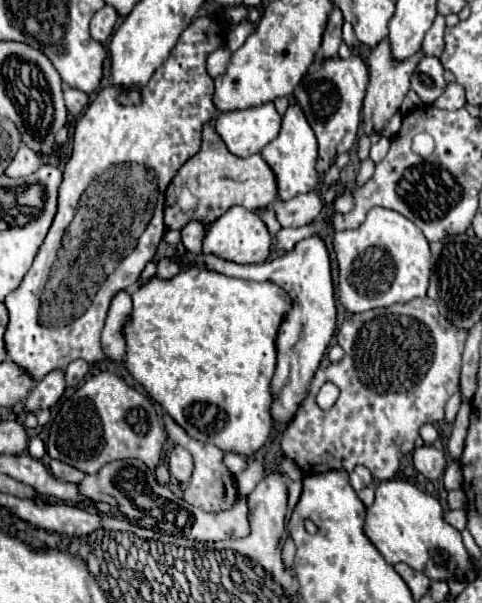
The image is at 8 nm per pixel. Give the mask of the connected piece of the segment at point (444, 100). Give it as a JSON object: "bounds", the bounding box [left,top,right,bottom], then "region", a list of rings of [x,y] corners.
{"bounds":[433,83,465,109],"region":[[[449,83],[445,93],[433,105],[439,109],[461,109],[465,103],[465,89],[459,83]]]}

